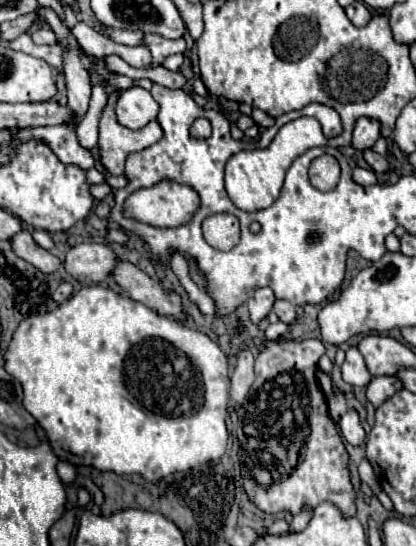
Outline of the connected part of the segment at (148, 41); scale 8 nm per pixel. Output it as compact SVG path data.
M145 34L143 44L151 52L151 66L161 66L161 62L167 56L179 54L179 52L183 52L187 48L183 38L181 40L169 40L169 38L163 38L163 36L157 36L157 34Z

